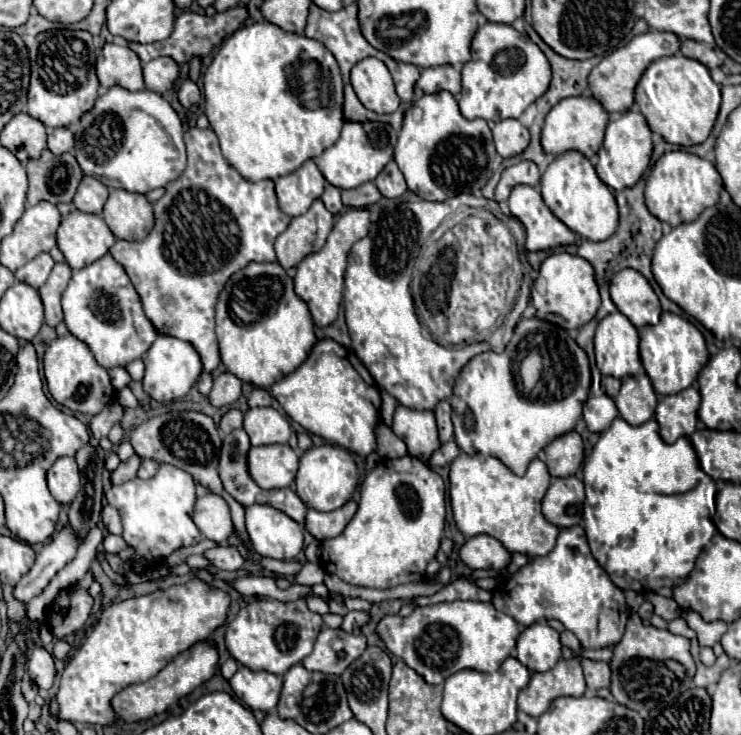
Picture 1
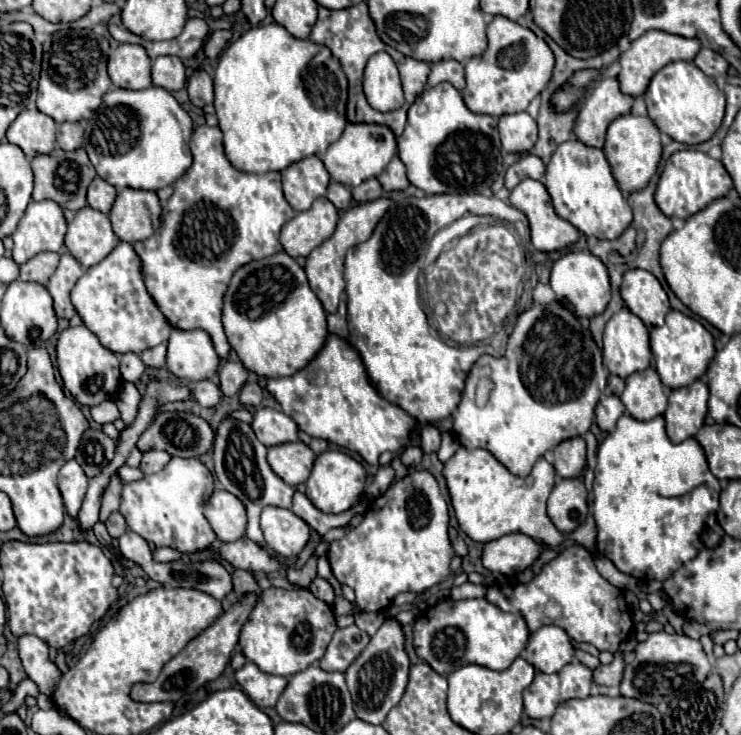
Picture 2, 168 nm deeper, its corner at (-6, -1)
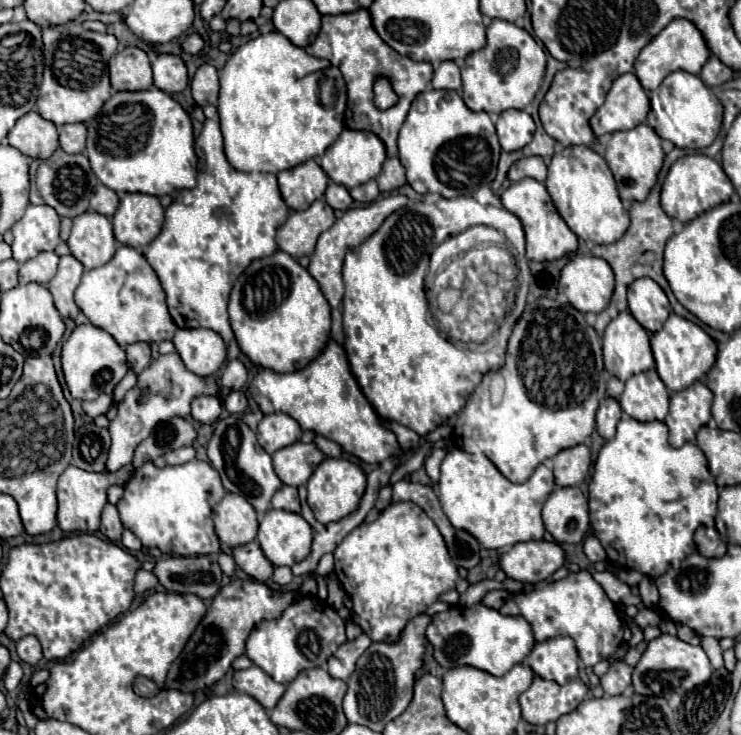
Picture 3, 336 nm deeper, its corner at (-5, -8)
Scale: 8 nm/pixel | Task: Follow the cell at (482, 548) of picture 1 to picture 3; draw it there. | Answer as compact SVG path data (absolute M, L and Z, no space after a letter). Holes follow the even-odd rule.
M519 542L501 554L499 566L511 580L541 582L565 562L565 552L555 542Z

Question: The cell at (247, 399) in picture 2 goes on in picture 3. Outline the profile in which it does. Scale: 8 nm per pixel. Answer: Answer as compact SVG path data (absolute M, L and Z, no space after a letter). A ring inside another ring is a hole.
M229 392L225 396L225 408L231 412L231 414L239 414L239 412L245 412L249 406L247 402L247 396L243 392Z

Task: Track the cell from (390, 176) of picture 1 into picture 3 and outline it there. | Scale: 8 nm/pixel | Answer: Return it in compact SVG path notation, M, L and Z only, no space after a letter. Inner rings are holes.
M387 158L383 164L381 174L377 176L377 184L381 192L395 192L401 186L407 184L405 180L405 168L401 166L401 162L397 158Z

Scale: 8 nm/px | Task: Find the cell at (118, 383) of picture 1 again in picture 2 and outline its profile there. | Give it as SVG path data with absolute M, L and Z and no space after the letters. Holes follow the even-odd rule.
M120 353L118 359L120 359L120 373L122 373L122 377L126 381L136 383L142 377L144 369L146 369L144 361L140 359L140 355L138 353Z

